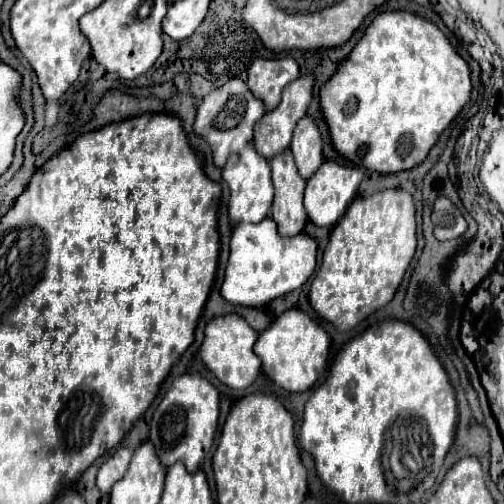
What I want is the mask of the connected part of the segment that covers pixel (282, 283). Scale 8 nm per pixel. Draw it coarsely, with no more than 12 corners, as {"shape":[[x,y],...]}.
{"shape":[[266,216],[236,224],[230,304],[260,308],[316,268],[312,236],[280,236]]}

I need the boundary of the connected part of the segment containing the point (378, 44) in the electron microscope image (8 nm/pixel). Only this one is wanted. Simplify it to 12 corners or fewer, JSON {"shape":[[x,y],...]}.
{"shape":[[382,12],[320,90],[334,148],[412,170],[470,102],[428,20]]}

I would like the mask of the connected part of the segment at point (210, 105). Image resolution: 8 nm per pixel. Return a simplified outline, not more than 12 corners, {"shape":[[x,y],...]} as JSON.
{"shape":[[232,78],[200,104],[194,130],[214,164],[252,140],[266,112],[246,82]]}

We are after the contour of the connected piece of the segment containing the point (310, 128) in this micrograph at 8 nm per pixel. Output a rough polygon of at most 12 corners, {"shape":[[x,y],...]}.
{"shape":[[306,114],[290,148],[302,178],[324,162],[322,134]]}

